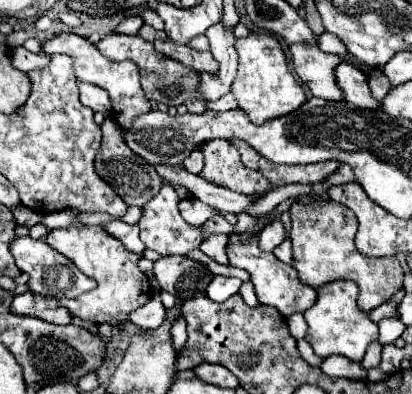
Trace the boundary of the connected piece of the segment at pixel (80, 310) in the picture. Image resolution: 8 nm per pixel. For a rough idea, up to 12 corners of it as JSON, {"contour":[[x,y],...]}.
{"contour":[[103,226],[45,242],[95,290],[61,300],[73,316],[119,324],[151,298],[149,280]]}

